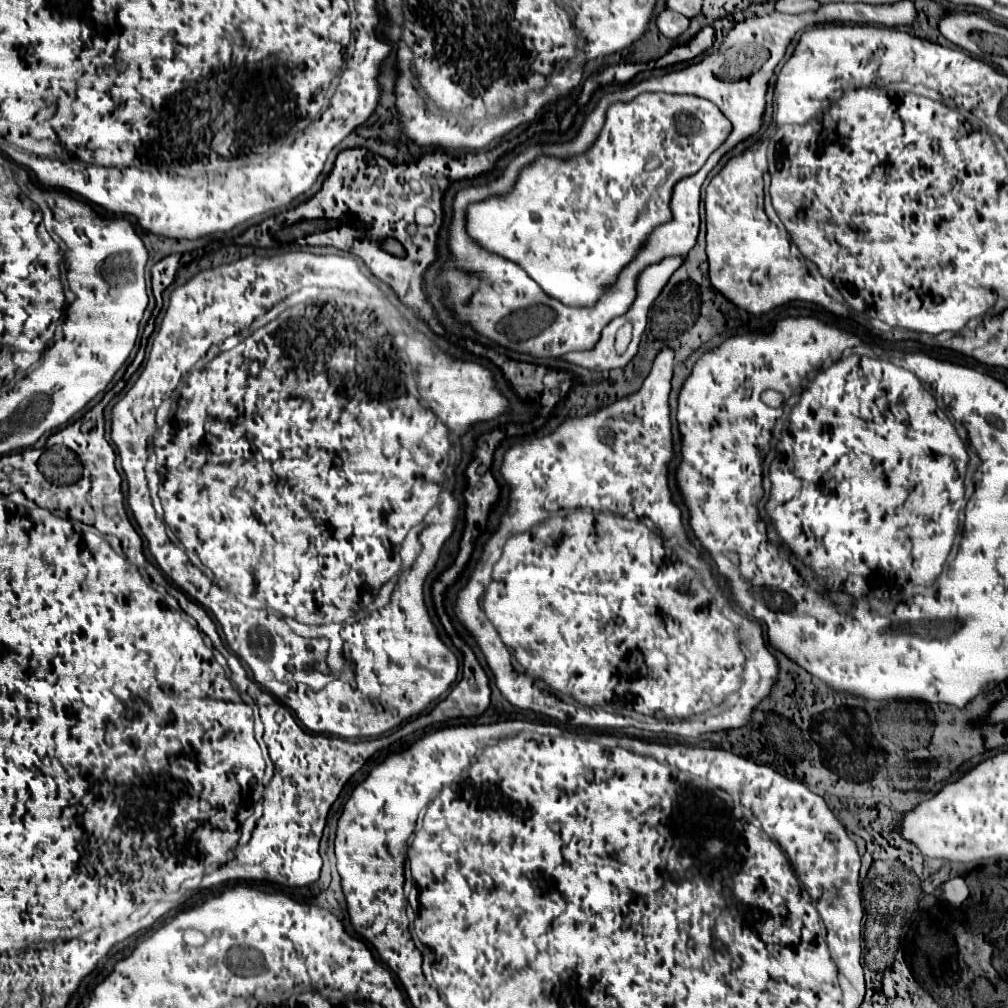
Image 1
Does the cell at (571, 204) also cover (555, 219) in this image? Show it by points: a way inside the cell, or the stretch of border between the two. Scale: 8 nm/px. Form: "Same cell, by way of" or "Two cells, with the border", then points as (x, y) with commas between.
Same cell, by way of (565, 214)

